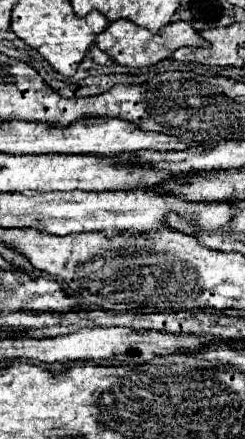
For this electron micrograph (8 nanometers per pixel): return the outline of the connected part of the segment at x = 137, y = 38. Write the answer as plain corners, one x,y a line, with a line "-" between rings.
116,19
110,21
110,25
96,37
96,45
108,53
116,63
120,65
128,65
128,67
148,67
154,65
166,57
170,57
178,47
190,45
190,47
208,47
210,43
204,41
200,37
198,31
192,29
192,25
188,25
186,21
174,21
164,25
156,35
152,35
148,29
142,29
126,19

